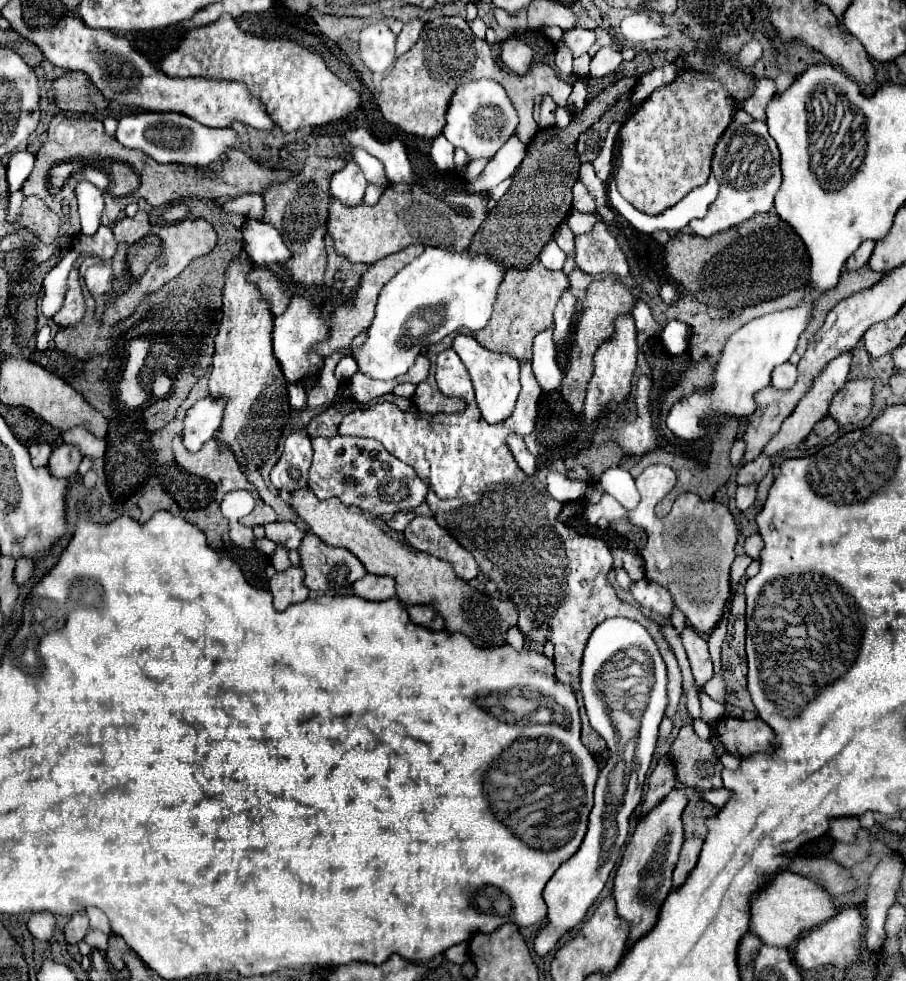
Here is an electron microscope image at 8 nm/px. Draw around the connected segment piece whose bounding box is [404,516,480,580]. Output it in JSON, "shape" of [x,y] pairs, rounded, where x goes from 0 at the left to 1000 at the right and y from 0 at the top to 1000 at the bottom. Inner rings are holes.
{"shape":[[[459,526],[448,542],[448,552],[464,563],[472,563],[479,565],[481,569],[494,571],[501,575],[503,587],[512,589],[512,591],[521,591],[530,585],[530,579],[523,571],[523,567],[503,552],[503,548],[499,548],[488,536],[483,536],[483,532],[479,528],[472,526]]]}

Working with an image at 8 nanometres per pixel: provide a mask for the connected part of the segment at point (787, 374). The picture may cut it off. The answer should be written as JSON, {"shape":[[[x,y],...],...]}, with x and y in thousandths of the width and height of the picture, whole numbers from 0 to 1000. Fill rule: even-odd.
{"shape":[[[872,369],[861,371],[854,379],[852,379],[852,393],[859,398],[870,398],[874,396],[879,389],[879,373]]]}

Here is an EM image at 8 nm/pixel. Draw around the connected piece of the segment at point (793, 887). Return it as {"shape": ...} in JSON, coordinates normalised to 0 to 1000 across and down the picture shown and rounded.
{"shape":[[[865,889],[854,895],[852,903],[845,903],[830,917],[830,940],[828,950],[839,954],[848,964],[874,966],[883,954],[914,940],[923,930],[925,922],[921,913],[916,913],[905,901],[892,893],[883,893],[876,889]]]}

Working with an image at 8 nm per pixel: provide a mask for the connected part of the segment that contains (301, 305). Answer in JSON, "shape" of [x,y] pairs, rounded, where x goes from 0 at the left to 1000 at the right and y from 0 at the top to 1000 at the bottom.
{"shape":[[[338,300],[322,304],[318,316],[305,324],[302,328],[302,359],[305,359],[305,367],[309,369],[311,381],[316,385],[316,389],[331,389],[336,383],[347,383],[353,381],[358,367],[349,361],[340,361],[342,353],[347,353],[353,347],[362,345],[362,330],[355,324],[353,318],[353,310],[349,310],[344,304],[340,304]]]}

